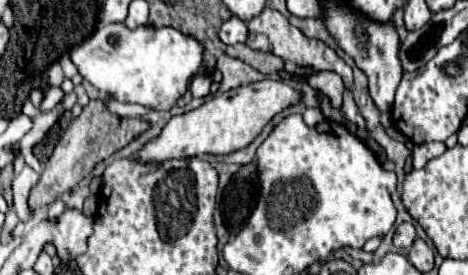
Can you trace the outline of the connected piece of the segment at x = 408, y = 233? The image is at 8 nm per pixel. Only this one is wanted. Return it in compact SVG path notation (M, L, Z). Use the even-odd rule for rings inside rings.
M401 223L397 229L395 229L395 235L393 235L393 243L395 247L399 249L407 249L411 247L415 241L415 227L411 223Z

